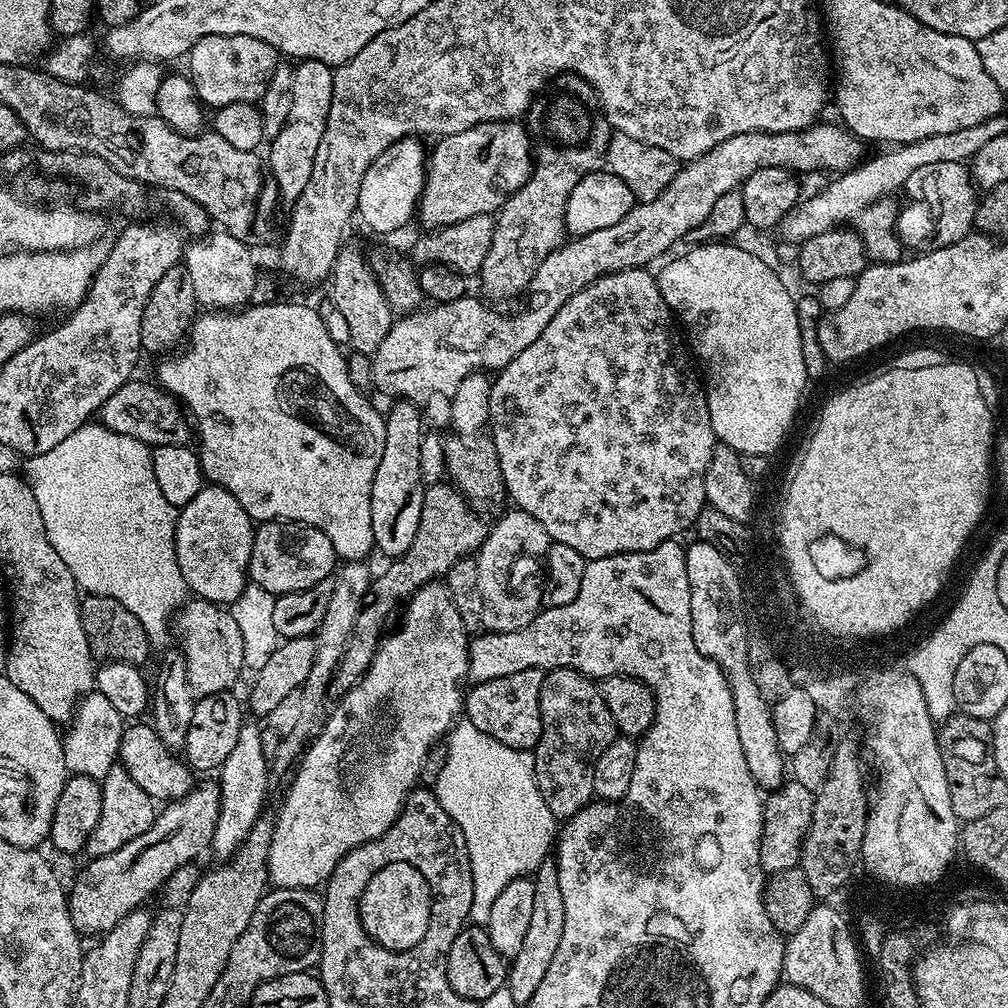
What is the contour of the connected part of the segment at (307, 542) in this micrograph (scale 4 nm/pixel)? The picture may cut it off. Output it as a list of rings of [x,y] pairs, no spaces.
[[[270,520],[256,528],[256,537],[250,550],[248,578],[271,596],[306,590],[329,579],[337,567],[338,557],[334,546],[322,530],[286,520]]]

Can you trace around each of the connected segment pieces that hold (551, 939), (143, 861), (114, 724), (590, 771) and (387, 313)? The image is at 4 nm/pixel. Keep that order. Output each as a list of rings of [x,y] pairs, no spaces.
[[[549,858],[541,862],[534,873],[534,911],[530,917],[530,926],[526,929],[526,939],[522,941],[522,950],[518,950],[515,959],[510,962],[506,986],[510,994],[514,994],[514,1002],[527,1006],[538,986],[542,986],[542,978],[546,978],[546,970],[550,970],[550,962],[554,962],[554,954],[562,942],[562,934],[566,930],[566,905],[562,902],[562,889],[558,886],[558,870],[555,859]]]
[[[197,783],[182,797],[165,803],[157,811],[156,820],[134,842],[126,842],[122,850],[89,859],[88,869],[76,880],[68,892],[68,909],[72,925],[81,937],[91,932],[109,932],[122,917],[157,895],[163,889],[170,874],[178,868],[191,864],[205,851],[209,851],[214,838],[214,826],[220,813],[220,786]]]
[[[93,690],[81,696],[67,725],[68,736],[66,732],[63,737],[64,761],[69,773],[103,781],[105,774],[118,763],[125,727],[125,717],[120,716],[118,710],[114,710],[114,705],[101,692]]]
[[[554,668],[544,673],[540,695],[542,734],[536,743],[538,790],[557,821],[570,819],[594,800],[594,770],[610,742],[618,738],[610,709],[602,702],[599,683],[573,668]]]
[[[341,247],[332,267],[330,299],[337,308],[338,314],[346,318],[350,330],[350,345],[355,351],[373,353],[376,347],[386,338],[394,319],[394,311],[384,297],[375,274],[371,270],[365,253],[356,248]]]

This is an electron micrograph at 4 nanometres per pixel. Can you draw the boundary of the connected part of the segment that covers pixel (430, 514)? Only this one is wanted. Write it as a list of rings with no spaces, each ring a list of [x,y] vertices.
[[[448,482],[427,485],[422,498],[422,519],[418,521],[418,534],[414,534],[414,546],[406,554],[395,557],[384,573],[373,579],[370,599],[362,605],[358,618],[354,622],[352,636],[346,650],[332,676],[330,692],[339,698],[358,683],[366,674],[370,662],[386,633],[392,615],[401,611],[402,605],[422,586],[447,577],[454,562],[465,559],[475,553],[484,539],[487,538],[489,525],[472,508],[467,496],[462,495],[455,486]]]

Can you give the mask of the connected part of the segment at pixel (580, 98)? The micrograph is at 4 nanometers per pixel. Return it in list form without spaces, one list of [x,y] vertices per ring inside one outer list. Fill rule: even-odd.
[[[571,74],[556,77],[554,84],[555,87],[560,87],[560,92],[553,96],[537,95],[526,113],[526,127],[534,141],[532,173],[528,181],[501,206],[495,217],[496,229],[492,245],[486,254],[486,262],[482,262],[478,273],[480,288],[489,301],[508,300],[528,288],[538,266],[542,265],[552,251],[565,243],[566,202],[570,202],[570,193],[574,191],[574,186],[578,186],[578,182],[582,182],[586,174],[601,171],[608,158],[608,143],[614,130],[604,117],[596,92],[580,76]]]

